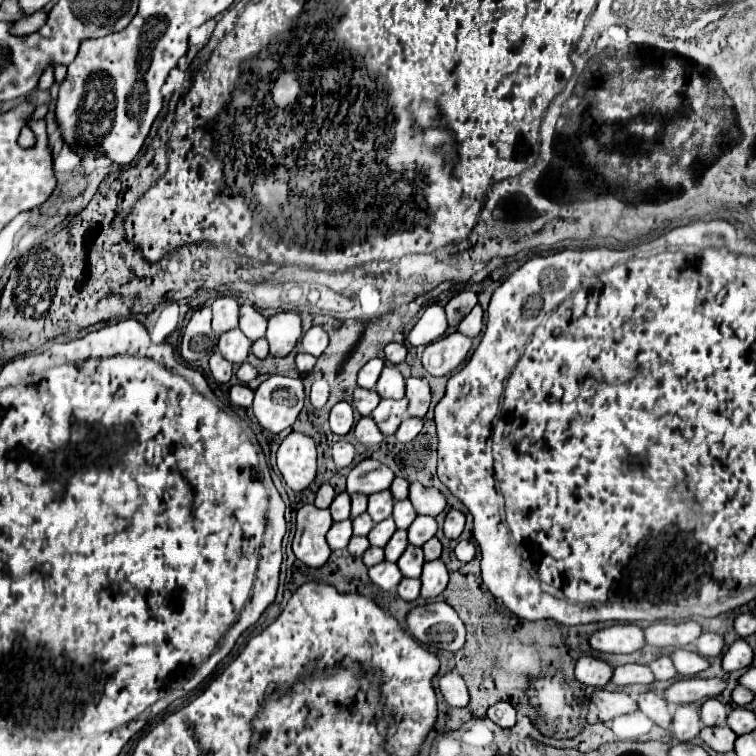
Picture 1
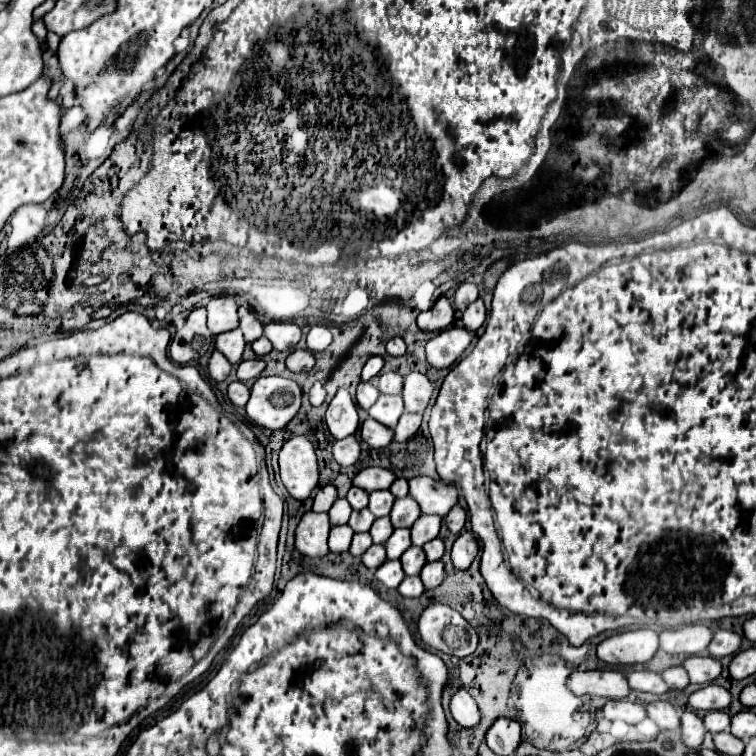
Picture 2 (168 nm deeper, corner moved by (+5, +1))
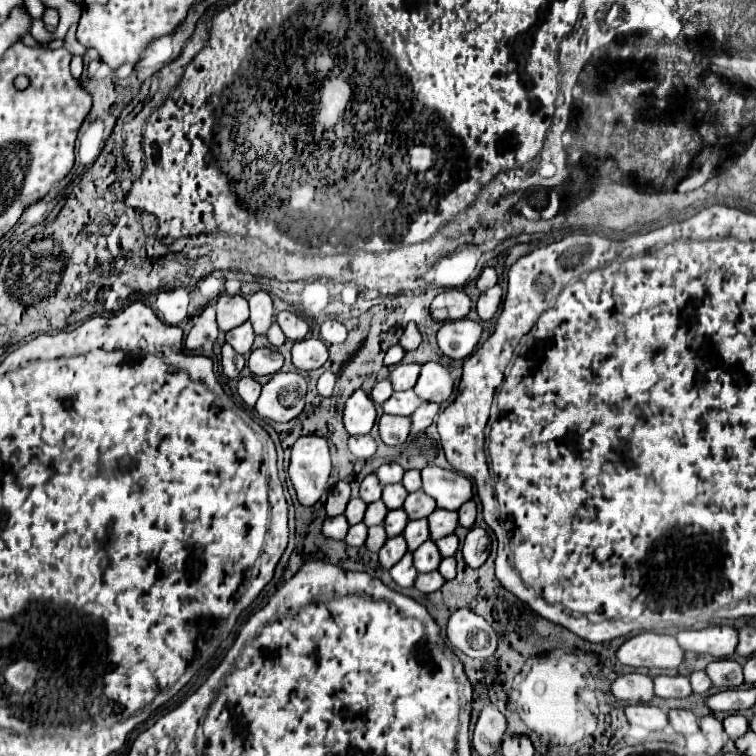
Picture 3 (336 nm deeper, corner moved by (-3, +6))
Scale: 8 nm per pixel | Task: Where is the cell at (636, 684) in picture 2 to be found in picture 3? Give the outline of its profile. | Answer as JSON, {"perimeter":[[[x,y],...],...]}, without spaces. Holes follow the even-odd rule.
{"perimeter":[[[653,676],[655,694],[661,698],[685,698],[691,694],[691,684],[687,676]]]}

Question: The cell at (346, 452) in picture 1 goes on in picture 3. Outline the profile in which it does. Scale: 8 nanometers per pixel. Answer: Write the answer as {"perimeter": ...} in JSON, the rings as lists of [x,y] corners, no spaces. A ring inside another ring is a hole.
{"perimeter":[[[365,434],[365,436],[351,436],[349,438],[349,450],[351,454],[357,458],[357,460],[367,460],[375,454],[375,440],[371,438],[371,434]]]}

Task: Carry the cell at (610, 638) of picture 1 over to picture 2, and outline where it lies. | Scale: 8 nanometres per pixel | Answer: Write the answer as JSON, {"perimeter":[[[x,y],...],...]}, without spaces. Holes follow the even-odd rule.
{"perimeter":[[[637,629],[613,635],[599,643],[597,657],[611,665],[647,663],[659,651],[659,633],[653,629]]]}

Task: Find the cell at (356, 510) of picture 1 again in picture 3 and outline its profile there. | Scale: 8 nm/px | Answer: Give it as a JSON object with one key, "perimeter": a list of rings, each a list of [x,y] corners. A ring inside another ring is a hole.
{"perimeter":[[[369,474],[369,476],[361,482],[359,496],[361,496],[361,500],[365,500],[367,504],[371,504],[371,502],[381,500],[381,490],[383,490],[383,488],[381,488],[377,476],[375,476],[375,474]]]}

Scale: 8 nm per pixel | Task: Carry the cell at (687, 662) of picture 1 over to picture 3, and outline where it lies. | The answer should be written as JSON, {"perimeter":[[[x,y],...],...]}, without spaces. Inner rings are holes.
{"perimeter":[[[719,658],[719,660],[709,662],[705,672],[711,678],[711,682],[719,688],[735,688],[743,684],[741,664],[737,664],[731,658]]]}

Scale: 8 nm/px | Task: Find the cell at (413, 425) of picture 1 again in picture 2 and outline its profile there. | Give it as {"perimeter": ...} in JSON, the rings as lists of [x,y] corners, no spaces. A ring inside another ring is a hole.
{"perimeter":[[[403,413],[395,427],[395,441],[405,441],[421,427],[421,413]]]}

